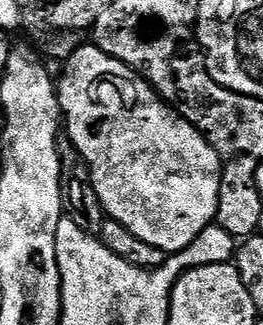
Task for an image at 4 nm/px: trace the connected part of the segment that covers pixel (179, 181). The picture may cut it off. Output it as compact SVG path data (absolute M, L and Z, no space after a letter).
M89 42L83 43L71 56L66 57L64 67L66 69L62 72L62 80L60 76L56 84L60 116L64 121L64 128L70 131L70 136L74 139L79 154L90 163L88 179L95 194L100 198L103 213L109 219L123 224L132 234L136 234L136 238L148 242L148 246L159 248L163 254L183 252L205 228L211 227L215 223L218 215L218 195L222 189L222 159L216 154L214 147L207 142L206 137L193 128L179 112L174 111L154 91L154 87L147 80L132 71L124 62L113 60L111 56L102 51L101 47L94 45L93 48Z

